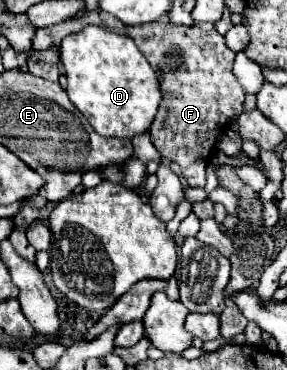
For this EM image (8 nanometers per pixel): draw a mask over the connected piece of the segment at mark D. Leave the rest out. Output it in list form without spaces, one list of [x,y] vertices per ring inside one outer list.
[[[88,25],[84,31],[68,35],[62,41],[60,59],[66,67],[68,77],[68,97],[70,101],[80,109],[80,113],[88,119],[92,129],[102,137],[118,137],[118,139],[132,139],[136,135],[142,135],[150,129],[150,123],[154,121],[154,115],[158,111],[158,103],[162,99],[160,83],[156,71],[150,67],[146,57],[140,53],[136,43],[126,37],[118,35],[114,31],[108,31],[104,27],[92,27]]]

